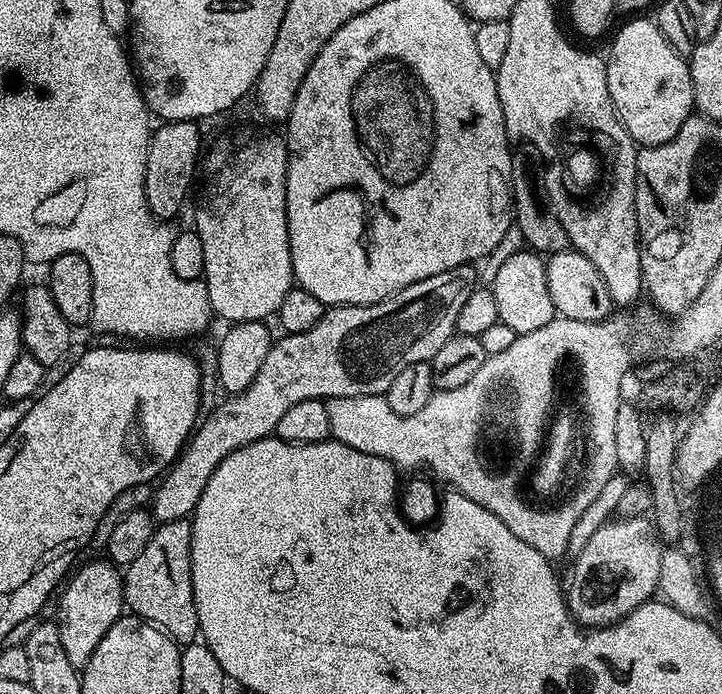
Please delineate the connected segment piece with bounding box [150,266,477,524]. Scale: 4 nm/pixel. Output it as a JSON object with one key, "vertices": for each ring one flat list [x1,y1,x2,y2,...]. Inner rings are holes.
{"vertices":[[465,266,434,274,434,278,422,278,422,282,414,282,406,286,406,290,398,290,398,294,377,304,341,304,329,307,318,326,302,334,281,335,281,340,279,337,273,343,270,354,266,354,266,362,262,362,258,374,254,374,254,382,250,382,246,390,228,398,225,404,218,405,208,417,205,415,184,445,184,451,163,473,150,501,153,521,165,524,191,517,198,506,198,498,202,498,202,490,206,490,206,482,210,482,212,471,234,450,253,444,263,436,273,435,282,414,286,414,290,406,303,400,327,402,330,398,382,396,390,390,390,382,394,382,394,378,398,378,398,374,406,370,406,366,429,363,456,332,458,313,477,283,476,270,475,267]]}

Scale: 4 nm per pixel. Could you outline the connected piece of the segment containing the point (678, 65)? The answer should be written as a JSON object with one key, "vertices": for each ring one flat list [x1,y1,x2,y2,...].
{"vertices":[[632,18,629,24,620,28,620,33,612,40,612,49,606,55,608,65,608,89,612,105,616,107,616,115,624,123,624,128,632,139,640,146,651,146,670,142,678,130,682,130,682,122,686,122,688,116,693,115,692,79,688,69,688,60,678,55,674,46,662,38,655,19,640,20,644,18]]}

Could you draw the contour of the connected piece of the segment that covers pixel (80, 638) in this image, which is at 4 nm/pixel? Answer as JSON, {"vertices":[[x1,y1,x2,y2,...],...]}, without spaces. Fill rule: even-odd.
{"vertices":[[104,558,92,560,89,564,82,564,71,573,70,579,63,585,62,591,59,593,61,596,58,623,62,650,66,650,66,658,70,658,70,662,77,670,83,669,84,665,88,663,98,642,102,642,106,630,110,630,110,626,114,626,114,622,120,619,126,608,124,577,121,569]]}

